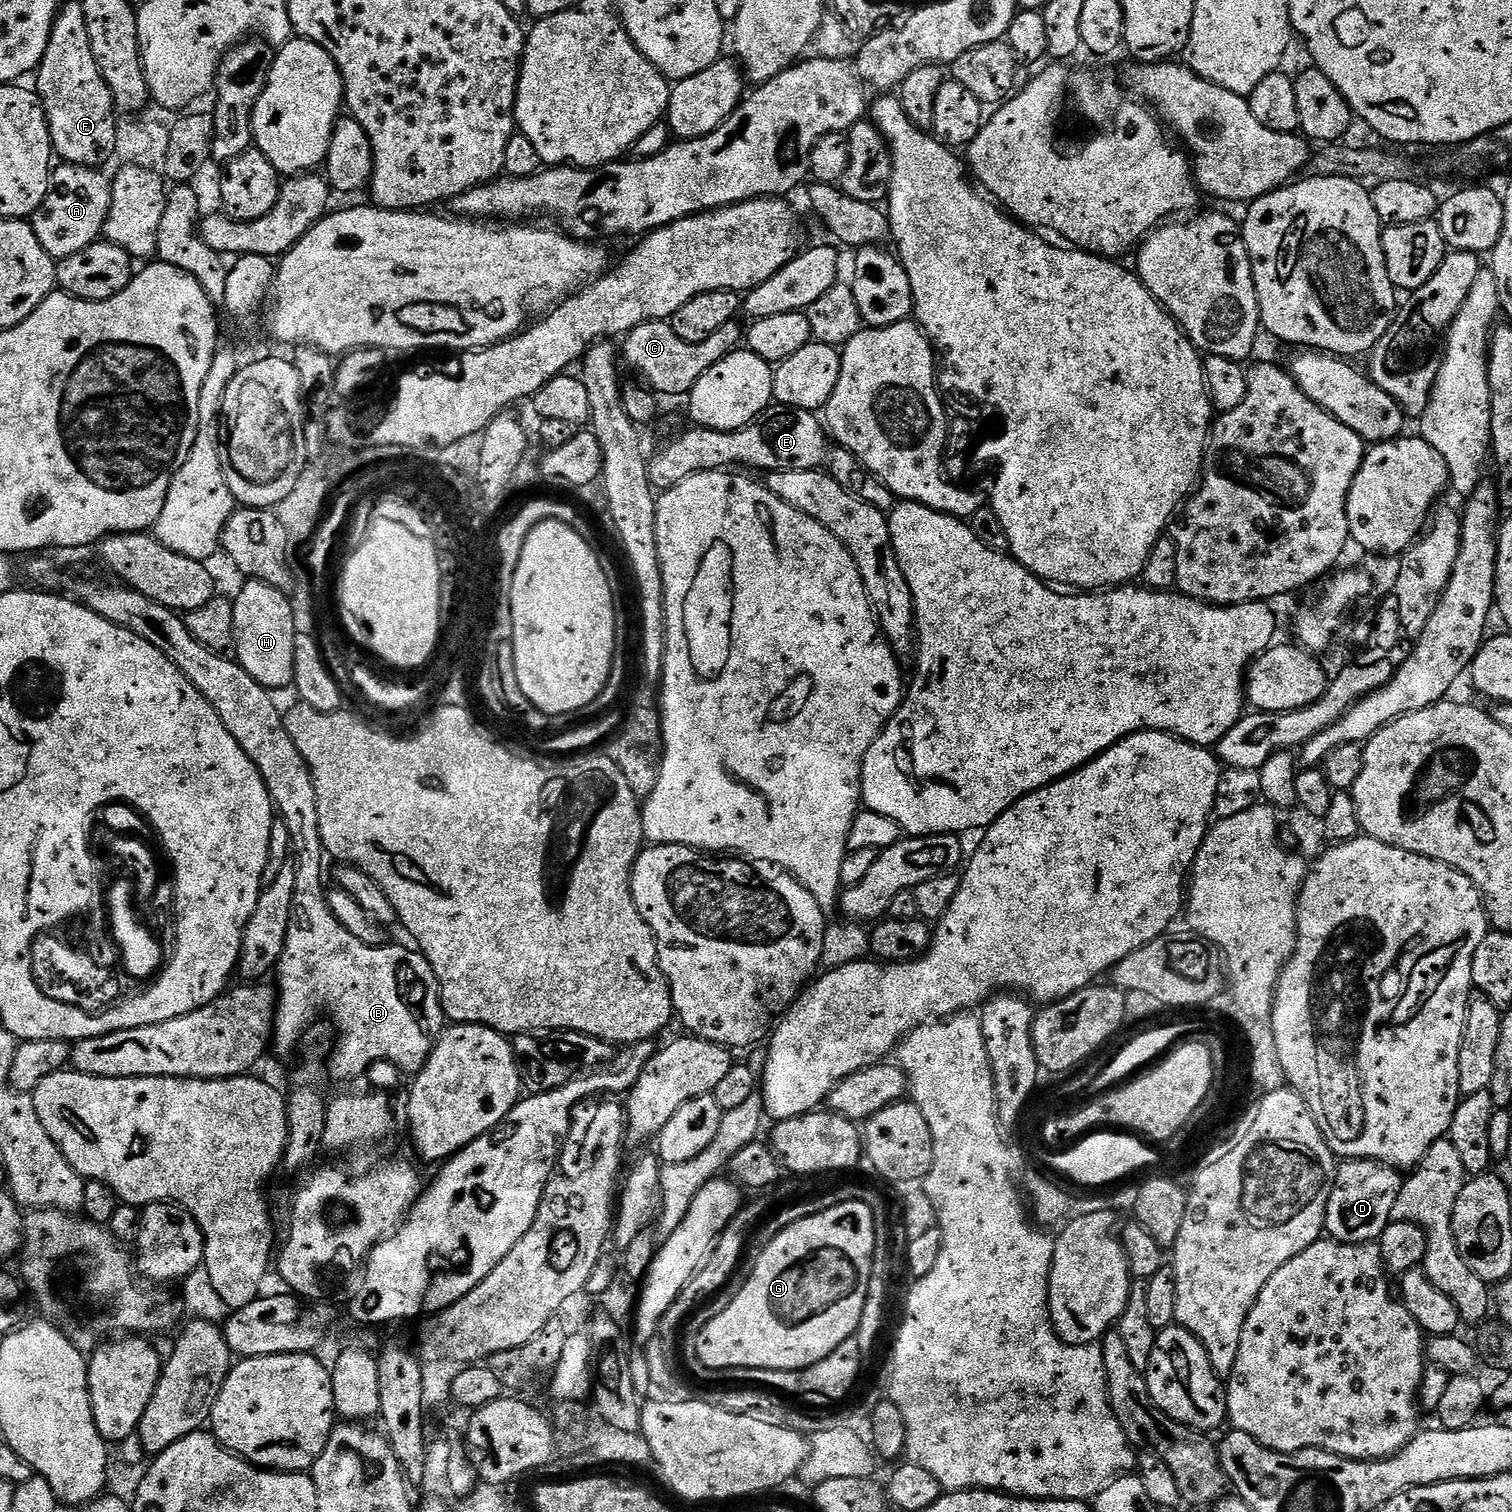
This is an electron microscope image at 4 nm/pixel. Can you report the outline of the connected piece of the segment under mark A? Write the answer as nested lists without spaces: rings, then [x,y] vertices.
[[[61,163],[52,173],[52,187],[42,206],[30,217],[34,234],[38,234],[38,242],[42,242],[42,250],[46,250],[46,254],[59,262],[97,243],[108,217],[111,197],[112,181],[103,171]]]

